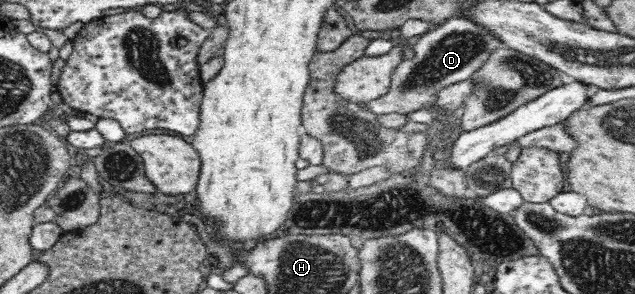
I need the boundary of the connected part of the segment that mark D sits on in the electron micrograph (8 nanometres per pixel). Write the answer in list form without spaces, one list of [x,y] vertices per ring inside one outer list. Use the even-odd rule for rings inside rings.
[[[453,16],[443,26],[419,36],[413,44],[412,57],[404,58],[396,67],[391,79],[390,91],[380,99],[367,101],[367,111],[376,116],[383,113],[400,113],[408,115],[420,109],[422,105],[433,105],[437,91],[442,87],[468,80],[488,54],[501,43],[485,29],[461,16]]]

